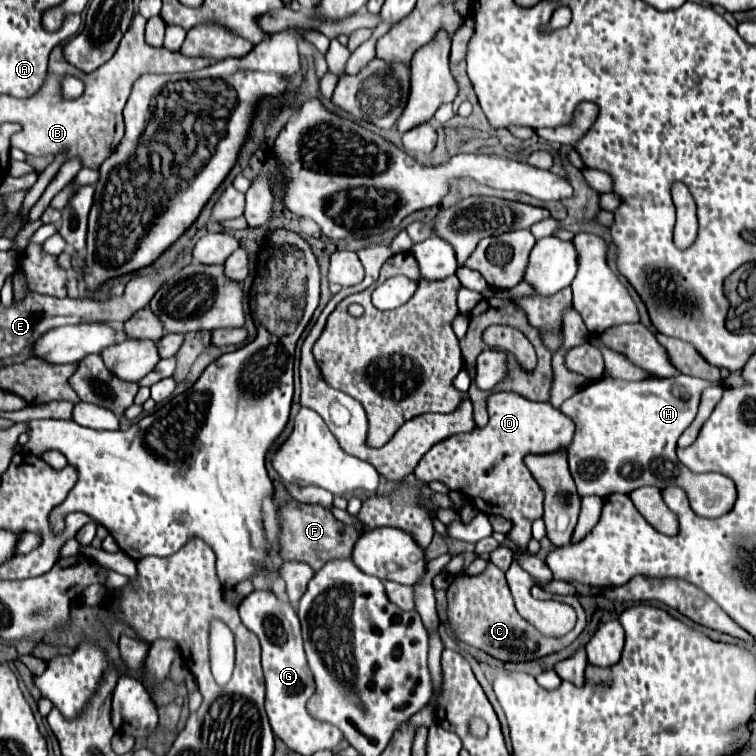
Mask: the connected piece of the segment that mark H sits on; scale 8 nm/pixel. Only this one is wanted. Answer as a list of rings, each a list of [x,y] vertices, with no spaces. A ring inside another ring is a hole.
[[[685,374],[675,378],[653,376],[641,382],[603,378],[583,386],[563,402],[563,414],[577,422],[575,438],[567,450],[569,470],[577,484],[579,496],[587,496],[581,500],[581,514],[571,544],[581,542],[597,524],[603,508],[601,498],[615,492],[629,494],[631,490],[649,484],[659,490],[675,484],[683,486],[687,490],[691,508],[707,518],[717,518],[731,510],[737,498],[733,480],[721,474],[693,474],[677,460],[675,454],[677,438],[697,414],[701,392],[711,386],[723,384]]]

